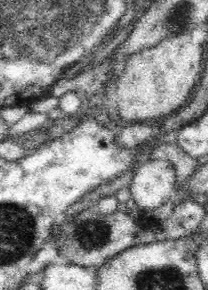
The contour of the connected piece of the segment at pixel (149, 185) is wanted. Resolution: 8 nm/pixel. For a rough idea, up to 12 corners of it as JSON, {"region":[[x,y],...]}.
{"region":[[151,158],[129,188],[141,213],[163,206],[174,192],[174,168]]}

